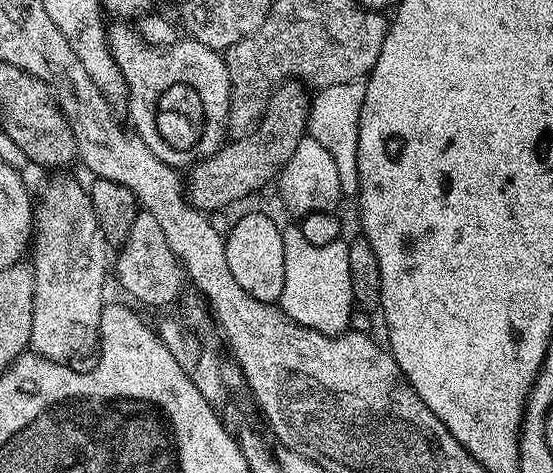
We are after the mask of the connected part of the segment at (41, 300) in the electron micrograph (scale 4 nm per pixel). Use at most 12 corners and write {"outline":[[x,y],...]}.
{"outline":[[73,179],[35,207],[32,350],[100,328],[111,248]]}

